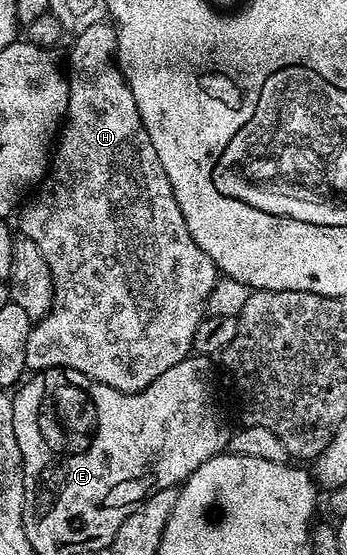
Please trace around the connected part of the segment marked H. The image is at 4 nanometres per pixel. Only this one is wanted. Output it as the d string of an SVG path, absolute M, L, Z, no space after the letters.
M104 21L90 26L85 32L74 36L75 44L71 47L65 74L69 85L69 105L67 118L57 135L49 166L34 192L35 200L24 206L22 234L29 236L41 249L45 261L51 270L55 282L55 304L44 319L38 320L29 333L29 349L25 353L27 371L34 373L50 367L68 367L77 369L77 373L85 373L98 383L104 383L118 391L144 391L165 369L173 369L181 360L192 354L194 333L205 316L207 298L213 293L217 282L215 262L193 241L189 229L185 225L185 217L181 213L181 205L177 205L177 197L169 185L169 177L165 177L165 169L161 169L161 160L157 157L157 149L153 149L153 141L149 141L149 133L141 121L141 113L137 109L137 101L133 101L133 93L125 81L117 62L117 33L110 22Z

